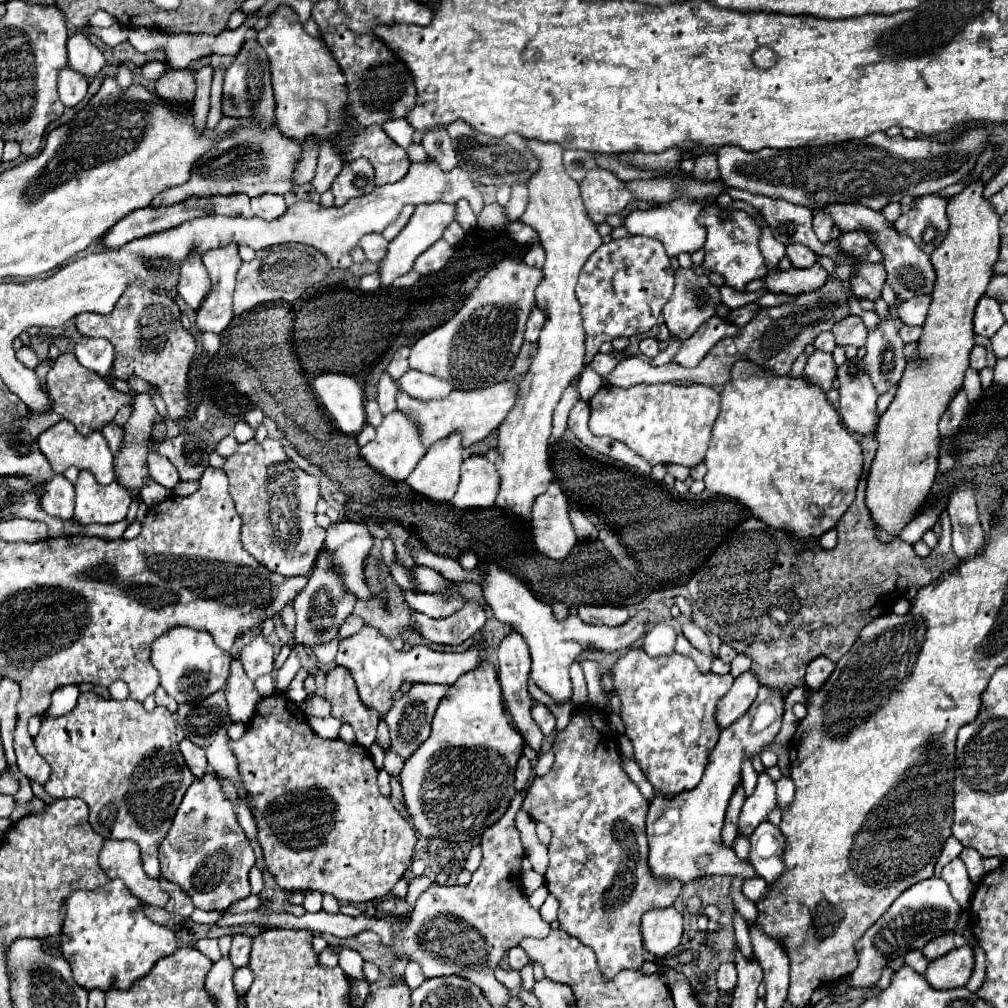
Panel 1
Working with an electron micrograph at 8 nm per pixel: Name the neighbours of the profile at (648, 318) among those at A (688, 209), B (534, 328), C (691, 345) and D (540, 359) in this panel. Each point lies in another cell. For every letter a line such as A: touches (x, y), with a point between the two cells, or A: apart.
A: touches (655, 239)
B: apart
C: apart
D: touches (580, 305)

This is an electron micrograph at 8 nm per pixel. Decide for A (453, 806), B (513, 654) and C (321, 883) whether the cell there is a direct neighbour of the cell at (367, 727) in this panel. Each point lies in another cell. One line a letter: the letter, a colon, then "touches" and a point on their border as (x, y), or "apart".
A: apart
B: apart
C: touches (361, 745)

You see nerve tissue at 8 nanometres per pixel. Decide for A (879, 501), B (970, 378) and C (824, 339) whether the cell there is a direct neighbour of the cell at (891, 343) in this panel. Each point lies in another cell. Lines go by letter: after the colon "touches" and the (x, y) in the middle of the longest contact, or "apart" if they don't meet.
A: touches (902, 375)
B: apart
C: apart

